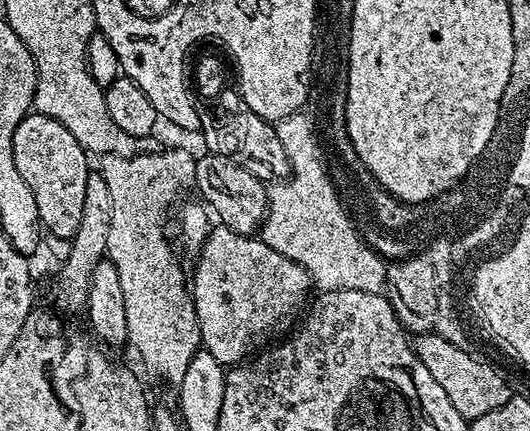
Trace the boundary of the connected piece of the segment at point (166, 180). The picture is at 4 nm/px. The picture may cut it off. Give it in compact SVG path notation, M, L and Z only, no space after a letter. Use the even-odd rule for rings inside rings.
M161 149L157 152L152 152L148 155L136 155L132 158L121 158L120 155L106 155L101 157L99 161L98 170L102 173L106 185L108 186L108 194L112 199L112 219L108 228L108 246L106 247L107 259L110 259L115 265L116 271L118 271L118 277L120 279L120 285L122 289L122 295L124 299L124 311L126 315L126 328L127 328L127 343L138 352L142 364L145 370L152 376L160 378L166 382L170 391L176 392L180 386L180 382L183 381L184 373L188 368L188 363L201 349L202 335L200 334L199 316L196 314L193 295L188 287L188 282L184 280L184 272L176 260L176 256L166 238L166 230L164 228L166 224L166 218L168 216L168 210L172 204L179 198L182 191L190 190L194 185L195 180L195 158L188 152L184 152L182 149Z

